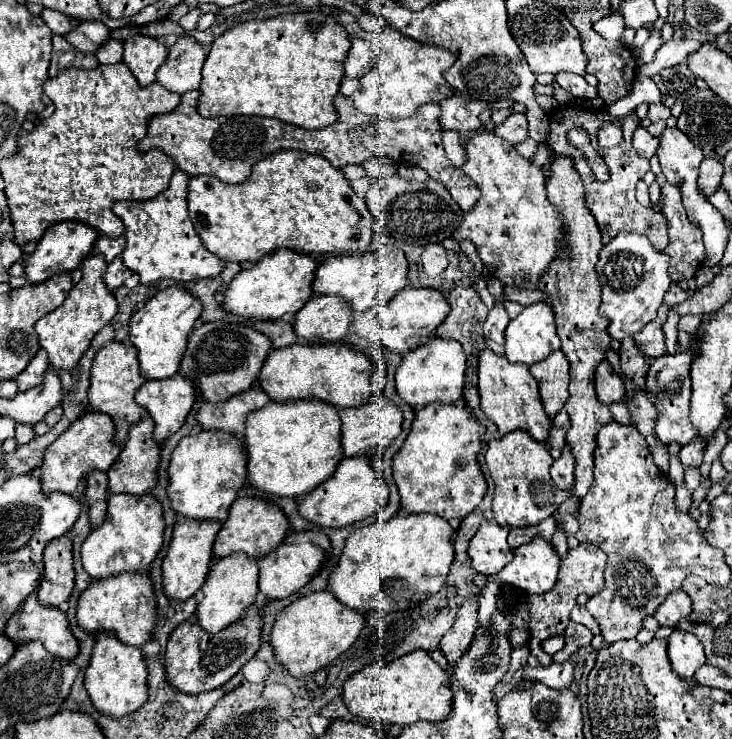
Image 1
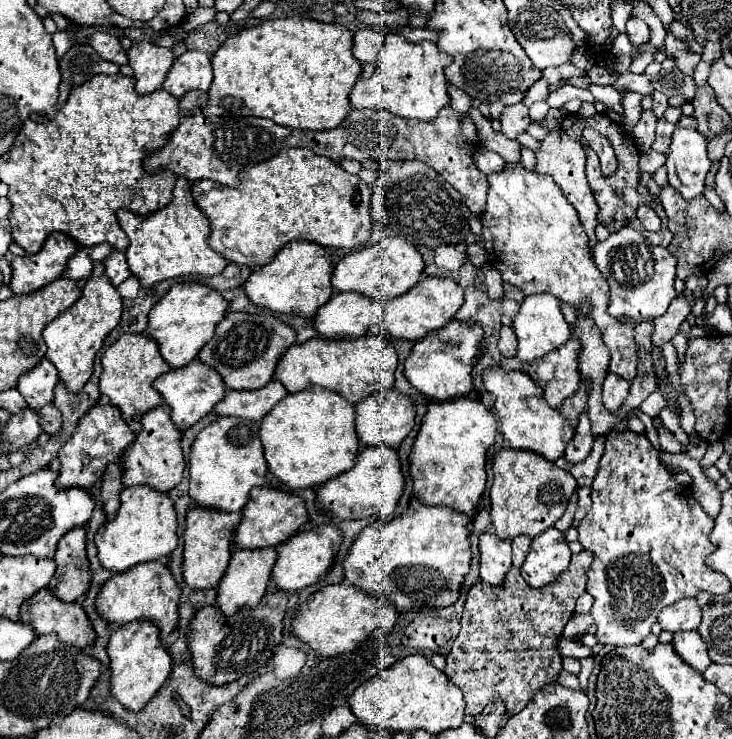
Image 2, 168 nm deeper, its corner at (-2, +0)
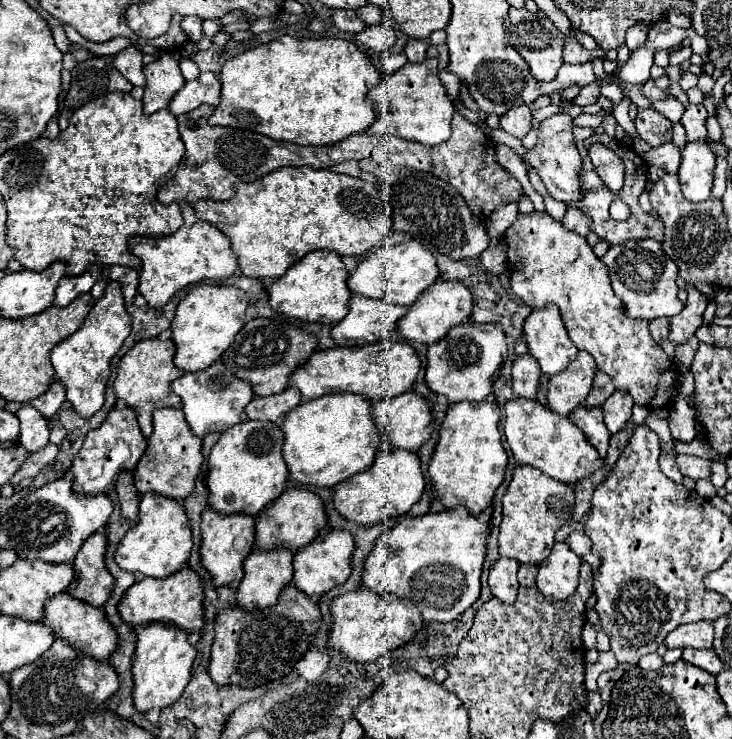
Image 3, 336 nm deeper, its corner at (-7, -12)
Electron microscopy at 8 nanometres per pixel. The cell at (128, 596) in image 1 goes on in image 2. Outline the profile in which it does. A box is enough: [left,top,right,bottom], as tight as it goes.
[97,562,179,638]

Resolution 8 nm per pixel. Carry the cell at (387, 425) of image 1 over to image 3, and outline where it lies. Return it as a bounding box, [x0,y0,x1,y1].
[372,392,432,452]

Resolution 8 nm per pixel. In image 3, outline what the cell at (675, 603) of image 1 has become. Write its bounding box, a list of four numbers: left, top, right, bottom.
[664,622,714,648]

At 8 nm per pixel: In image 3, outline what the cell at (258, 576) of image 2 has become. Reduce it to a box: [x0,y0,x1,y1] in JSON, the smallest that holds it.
[236,548,292,612]

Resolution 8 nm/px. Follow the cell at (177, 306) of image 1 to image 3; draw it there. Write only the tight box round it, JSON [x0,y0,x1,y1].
[172,284,248,372]

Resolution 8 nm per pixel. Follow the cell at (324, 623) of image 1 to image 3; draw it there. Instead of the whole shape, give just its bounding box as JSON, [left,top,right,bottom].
[328,588,424,664]

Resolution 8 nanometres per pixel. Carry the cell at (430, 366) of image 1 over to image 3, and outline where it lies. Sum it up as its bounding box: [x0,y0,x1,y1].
[426,322,506,404]

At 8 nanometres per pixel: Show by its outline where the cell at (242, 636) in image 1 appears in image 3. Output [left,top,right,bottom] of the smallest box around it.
[208,584,320,688]

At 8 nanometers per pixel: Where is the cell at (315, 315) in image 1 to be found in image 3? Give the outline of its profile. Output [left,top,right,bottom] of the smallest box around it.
[330,294,408,346]

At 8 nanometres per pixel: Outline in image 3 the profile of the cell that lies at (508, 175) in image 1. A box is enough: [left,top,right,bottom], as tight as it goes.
[504,210,678,408]

